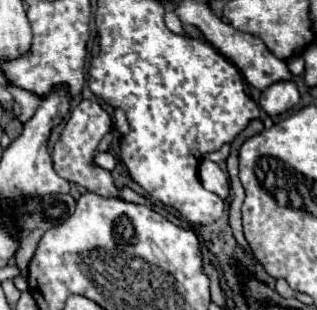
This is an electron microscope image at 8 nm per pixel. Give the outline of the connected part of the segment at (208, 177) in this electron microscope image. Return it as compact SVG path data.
M205 159L201 163L201 167L199 167L199 179L201 179L201 183L203 183L205 189L213 191L221 199L229 197L229 179L227 179L225 171L217 163Z

